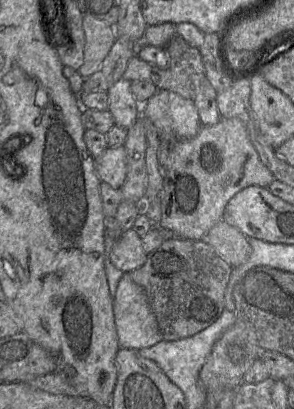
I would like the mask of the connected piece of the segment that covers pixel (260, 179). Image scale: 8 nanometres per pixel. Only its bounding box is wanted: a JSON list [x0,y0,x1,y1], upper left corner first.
[158,118,277,240]

